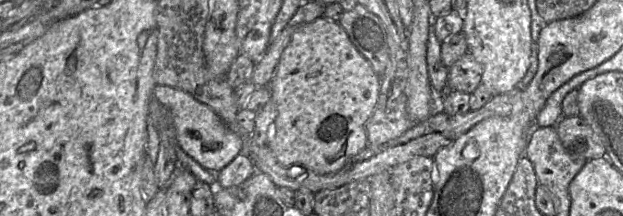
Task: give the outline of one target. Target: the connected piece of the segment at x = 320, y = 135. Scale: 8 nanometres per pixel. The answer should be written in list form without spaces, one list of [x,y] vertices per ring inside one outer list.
[[[323,16],[318,17],[308,24],[299,27],[291,36],[287,46],[284,48],[274,75],[268,85],[271,99],[276,105],[277,115],[273,123],[273,129],[268,147],[282,166],[300,165],[311,169],[318,174],[331,174],[339,171],[345,163],[353,156],[363,151],[367,145],[366,123],[371,117],[378,101],[381,85],[381,76],[373,70],[370,62],[359,53],[350,41],[343,27],[335,21],[328,20]]]

